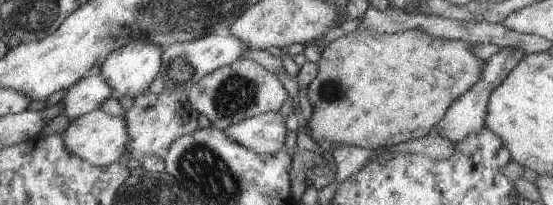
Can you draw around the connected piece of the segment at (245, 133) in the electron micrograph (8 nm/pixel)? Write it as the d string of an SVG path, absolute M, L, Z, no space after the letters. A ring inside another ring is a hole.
M268 111L221 131L230 140L252 152L274 155L284 150L285 120L286 118L277 111Z

